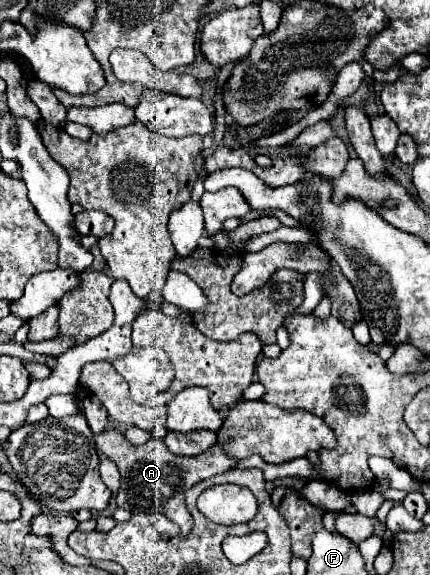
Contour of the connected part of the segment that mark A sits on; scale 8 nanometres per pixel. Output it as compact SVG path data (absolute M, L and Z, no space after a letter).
M106 429L106 431L98 433L98 435L94 435L94 441L96 441L96 447L102 453L106 453L118 465L118 471L120 471L120 489L116 493L118 507L122 507L122 509L126 509L130 513L154 513L154 511L160 511L172 523L176 523L180 527L182 537L186 537L190 533L190 529L192 529L192 517L190 517L190 513L188 513L188 509L184 505L184 493L192 485L196 485L196 483L200 483L200 481L204 481L204 479L208 479L212 475L224 473L224 471L228 471L230 467L236 465L236 459L230 459L228 455L224 455L224 451L218 445L214 445L210 451L206 451L206 453L202 453L198 457L180 457L180 455L170 453L166 449L166 445L164 445L164 439L154 437L154 435L150 435L150 439L144 445L136 447L118 429Z

